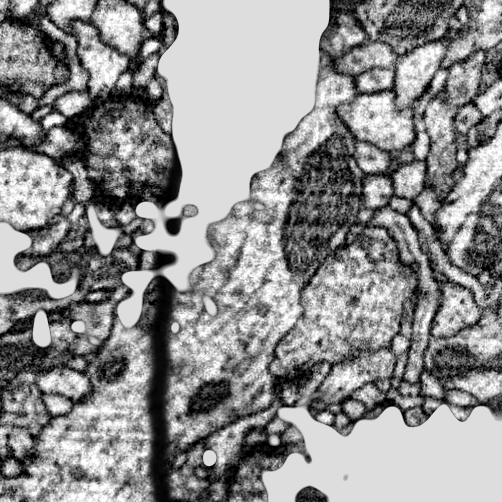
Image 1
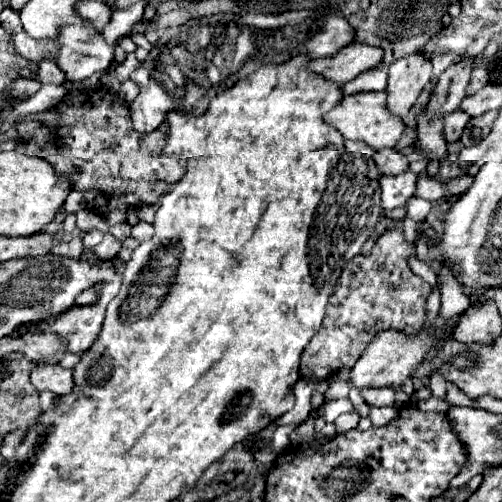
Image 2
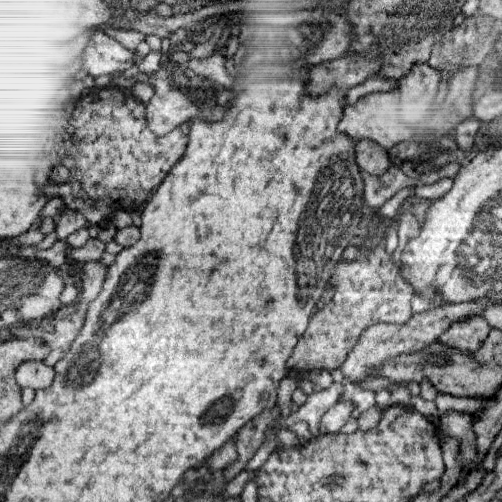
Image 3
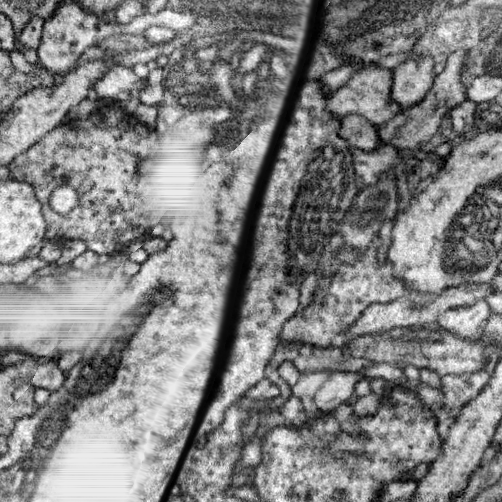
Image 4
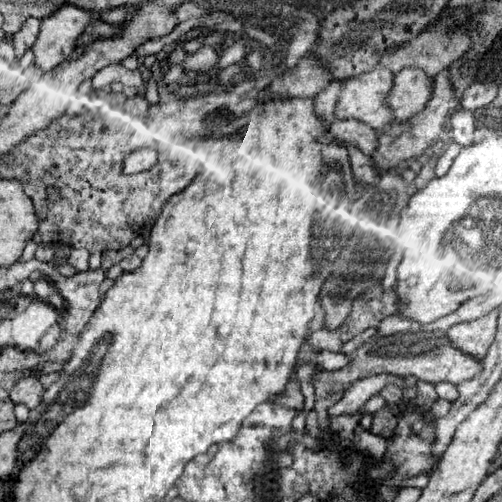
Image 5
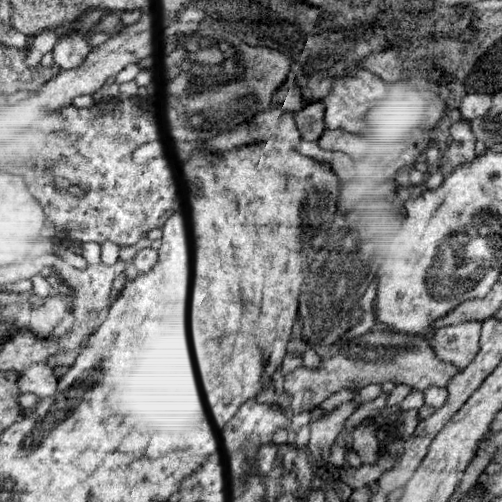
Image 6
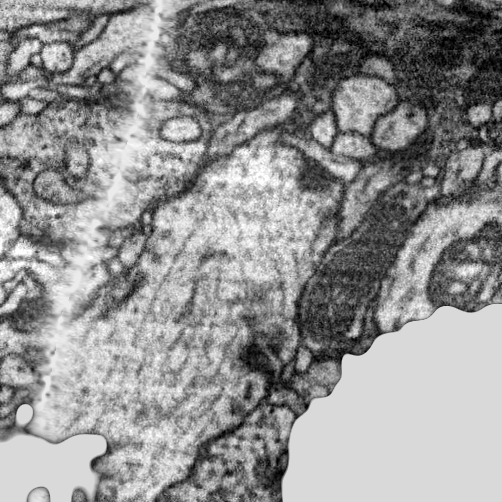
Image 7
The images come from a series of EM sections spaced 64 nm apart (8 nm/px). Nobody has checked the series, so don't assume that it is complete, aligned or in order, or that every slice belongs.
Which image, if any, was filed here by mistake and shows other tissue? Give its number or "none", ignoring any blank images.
none

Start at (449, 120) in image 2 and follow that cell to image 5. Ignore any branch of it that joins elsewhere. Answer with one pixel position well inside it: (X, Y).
(464, 123)

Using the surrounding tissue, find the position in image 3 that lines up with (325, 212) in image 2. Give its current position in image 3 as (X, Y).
(311, 211)

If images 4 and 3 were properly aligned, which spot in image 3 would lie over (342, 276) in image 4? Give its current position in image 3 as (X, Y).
(347, 299)

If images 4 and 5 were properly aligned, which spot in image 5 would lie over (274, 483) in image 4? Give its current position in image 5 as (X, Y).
(288, 492)

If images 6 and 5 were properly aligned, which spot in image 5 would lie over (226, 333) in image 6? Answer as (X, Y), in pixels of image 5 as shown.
(239, 332)

